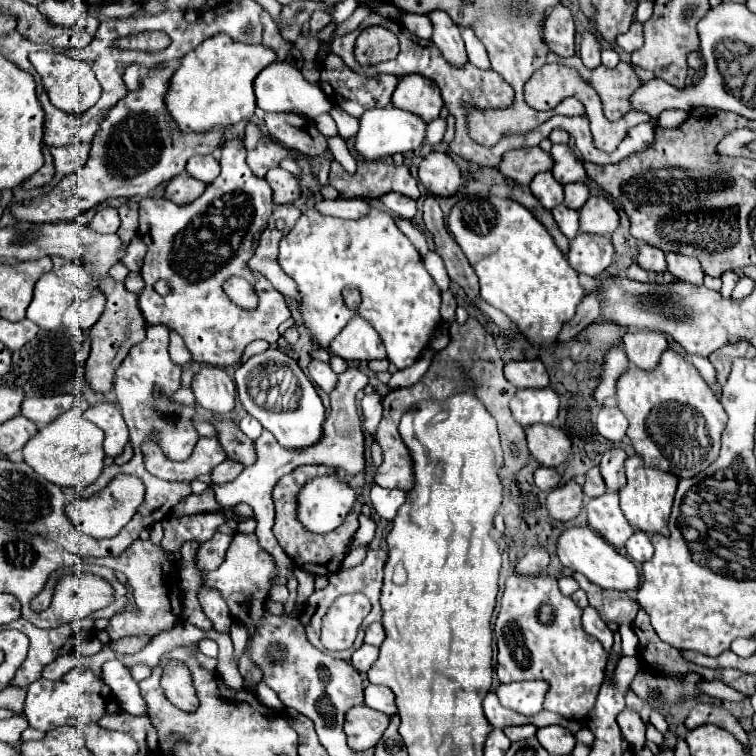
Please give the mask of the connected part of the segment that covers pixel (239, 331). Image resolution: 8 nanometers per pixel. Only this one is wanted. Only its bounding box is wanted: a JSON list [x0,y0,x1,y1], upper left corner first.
[137,140,291,366]

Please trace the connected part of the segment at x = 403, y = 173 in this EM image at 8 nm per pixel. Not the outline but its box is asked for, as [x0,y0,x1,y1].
[329,162,419,200]

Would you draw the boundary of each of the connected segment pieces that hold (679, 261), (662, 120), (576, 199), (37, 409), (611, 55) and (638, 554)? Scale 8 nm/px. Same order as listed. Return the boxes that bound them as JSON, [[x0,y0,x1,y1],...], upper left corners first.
[[665,254,703,286],[658,110,688,128],[563,182,589,210],[21,394,73,426],[601,48,620,68],[625,530,653,562]]

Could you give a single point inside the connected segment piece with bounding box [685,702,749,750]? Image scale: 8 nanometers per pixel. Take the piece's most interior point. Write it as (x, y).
(703, 713)

